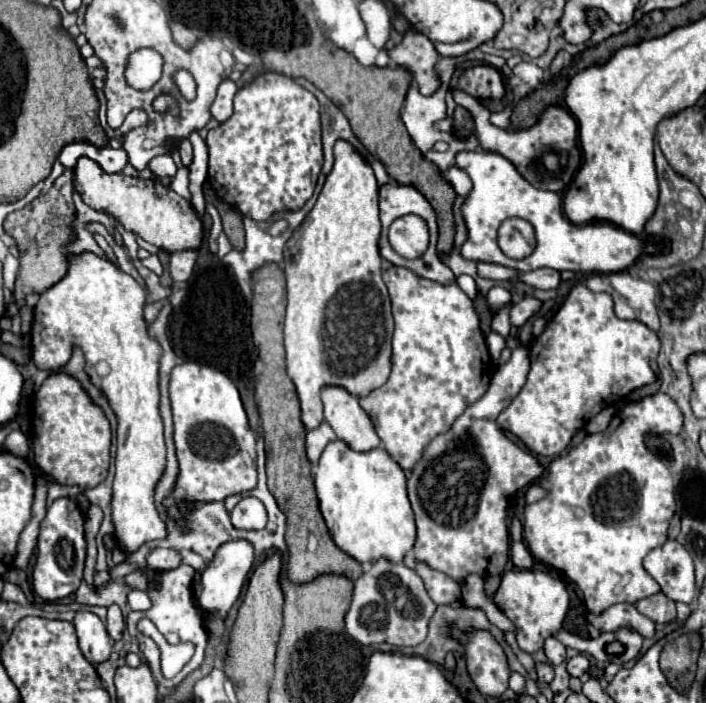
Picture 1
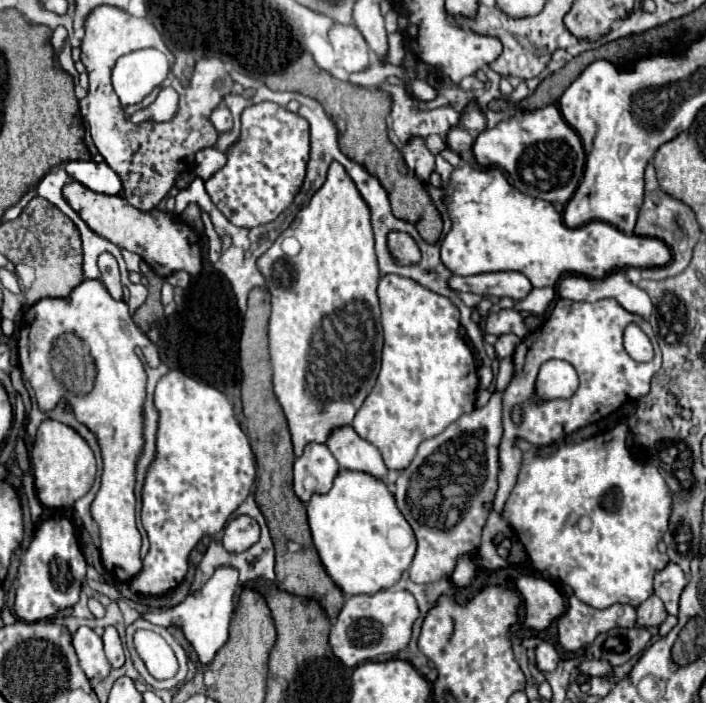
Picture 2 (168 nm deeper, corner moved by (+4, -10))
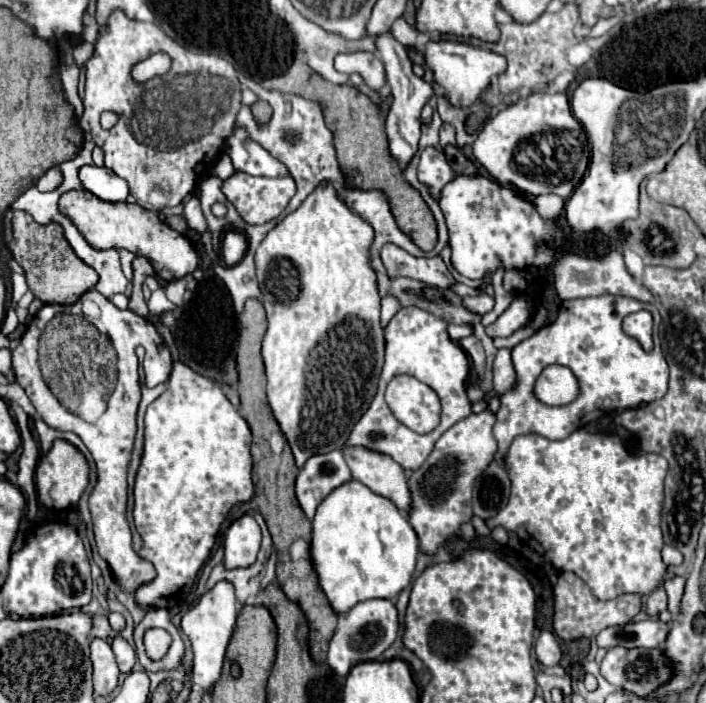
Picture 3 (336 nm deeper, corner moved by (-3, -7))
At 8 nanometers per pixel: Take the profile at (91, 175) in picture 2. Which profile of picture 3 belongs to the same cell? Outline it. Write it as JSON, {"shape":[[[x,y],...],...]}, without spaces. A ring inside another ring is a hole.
{"shape":[[[86,165],[80,169],[80,181],[86,191],[90,191],[94,197],[106,203],[118,203],[126,201],[128,197],[128,185],[122,177],[118,177],[108,167],[96,167]]]}

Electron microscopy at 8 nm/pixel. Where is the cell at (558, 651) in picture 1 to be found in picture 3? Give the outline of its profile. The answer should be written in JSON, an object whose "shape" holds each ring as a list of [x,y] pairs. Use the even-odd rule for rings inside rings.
{"shape":[[[542,631],[542,633],[540,633],[540,637],[538,637],[536,643],[534,643],[534,651],[536,651],[538,661],[540,661],[542,665],[546,665],[546,667],[558,665],[560,655],[562,655],[562,653],[560,653],[560,645],[558,645],[554,633],[550,633],[550,631]]]}

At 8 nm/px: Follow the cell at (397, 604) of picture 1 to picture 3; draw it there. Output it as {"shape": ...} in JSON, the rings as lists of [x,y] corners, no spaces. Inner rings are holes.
{"shape":[[[368,599],[358,603],[352,611],[342,615],[336,625],[336,633],[328,647],[328,667],[332,675],[348,675],[348,671],[362,661],[376,661],[394,643],[398,635],[398,613],[392,601]]]}

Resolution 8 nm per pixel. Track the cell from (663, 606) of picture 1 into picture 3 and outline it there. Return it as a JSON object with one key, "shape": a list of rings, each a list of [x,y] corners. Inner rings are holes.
{"shape":[[[656,589],[650,593],[648,601],[646,601],[646,613],[648,615],[658,615],[660,611],[666,609],[666,591],[664,589]]]}

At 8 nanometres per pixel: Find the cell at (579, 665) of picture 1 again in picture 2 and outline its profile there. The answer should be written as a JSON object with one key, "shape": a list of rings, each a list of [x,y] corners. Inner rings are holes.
{"shape":[[[585,660],[579,664],[579,672],[587,676],[601,676],[605,678],[611,672],[611,666],[603,660]]]}

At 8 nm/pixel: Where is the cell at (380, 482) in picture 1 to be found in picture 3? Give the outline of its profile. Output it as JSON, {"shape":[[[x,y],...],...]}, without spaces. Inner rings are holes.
{"shape":[[[350,481],[334,489],[316,509],[312,521],[310,557],[314,571],[318,573],[318,583],[336,615],[344,615],[356,603],[366,599],[396,599],[400,591],[412,583],[416,555],[418,535],[410,527],[408,517],[390,499],[372,493],[366,485],[358,481]]]}

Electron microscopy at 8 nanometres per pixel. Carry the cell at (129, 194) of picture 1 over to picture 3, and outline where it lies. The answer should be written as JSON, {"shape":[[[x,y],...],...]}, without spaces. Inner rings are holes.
{"shape":[[[78,189],[64,193],[58,201],[58,209],[78,227],[78,231],[82,231],[84,239],[94,249],[128,249],[140,257],[146,257],[156,275],[164,281],[176,281],[192,275],[198,267],[198,255],[190,241],[162,223],[156,211],[142,209],[138,203],[104,203],[86,189]]]}

